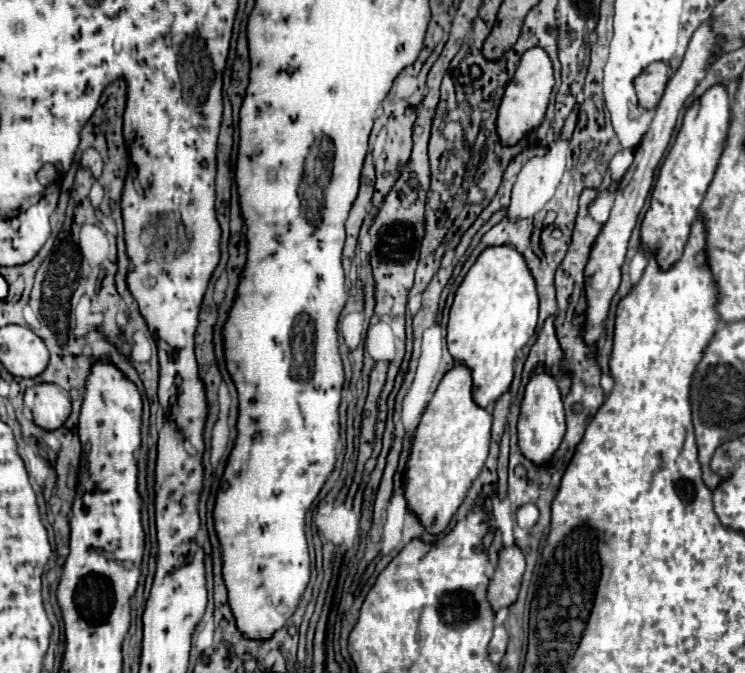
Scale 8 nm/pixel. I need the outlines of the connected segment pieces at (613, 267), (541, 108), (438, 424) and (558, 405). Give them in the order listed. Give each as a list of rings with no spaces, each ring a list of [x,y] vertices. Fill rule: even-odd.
[[[706,21],[692,35],[688,51],[684,55],[684,61],[678,67],[678,71],[672,75],[672,79],[670,79],[670,83],[668,83],[668,87],[664,91],[664,97],[662,97],[660,105],[654,111],[652,125],[650,125],[648,133],[644,135],[644,141],[640,143],[640,149],[636,149],[636,157],[634,157],[630,169],[626,171],[626,175],[620,181],[620,187],[616,191],[616,199],[614,199],[612,211],[610,211],[610,217],[602,225],[602,231],[596,237],[596,245],[592,245],[592,253],[590,253],[588,265],[584,269],[584,289],[586,289],[586,297],[588,297],[588,313],[586,313],[586,321],[584,321],[584,341],[588,341],[588,345],[592,345],[592,347],[604,335],[604,323],[606,323],[606,317],[608,317],[610,301],[612,301],[614,293],[618,291],[618,285],[620,285],[620,269],[622,269],[622,263],[624,263],[624,257],[626,257],[628,239],[630,239],[632,229],[634,229],[634,225],[638,221],[638,213],[640,213],[640,209],[642,209],[642,205],[644,205],[644,201],[646,201],[646,197],[650,193],[654,169],[660,163],[660,159],[662,159],[662,155],[664,155],[664,151],[666,151],[666,147],[670,143],[670,135],[674,131],[678,111],[684,107],[686,99],[694,93],[696,85],[704,79],[706,69],[710,65],[708,59],[712,55],[720,55],[720,51],[718,51],[716,35],[710,29],[710,21]]]
[[[540,47],[528,49],[522,55],[520,65],[512,81],[508,83],[508,89],[504,91],[502,103],[498,107],[496,131],[500,133],[500,141],[504,141],[504,145],[516,145],[516,141],[522,141],[532,129],[536,129],[544,121],[552,87],[554,87],[554,75],[552,75],[552,63],[546,51]]]
[[[454,365],[440,381],[418,423],[410,459],[404,471],[404,497],[408,501],[408,509],[418,517],[418,523],[430,535],[438,535],[448,527],[470,485],[480,475],[488,457],[490,425],[492,415],[478,407],[472,399],[470,369]]]
[[[538,365],[532,371],[532,377],[524,389],[524,399],[520,407],[520,419],[518,419],[518,445],[530,461],[542,465],[548,463],[554,451],[560,447],[564,431],[566,431],[564,407],[562,407],[562,397],[558,391],[556,377],[550,375],[544,365]]]

